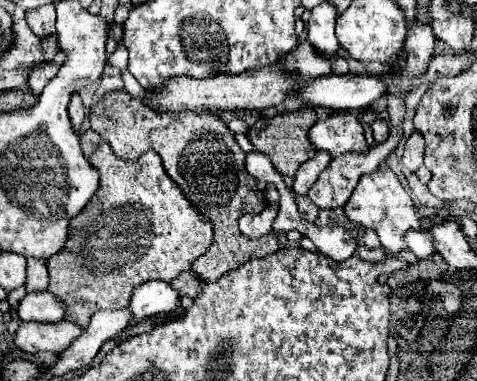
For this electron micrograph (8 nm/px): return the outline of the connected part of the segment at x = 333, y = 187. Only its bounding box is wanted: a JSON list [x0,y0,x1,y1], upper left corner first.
[308,94,404,210]

